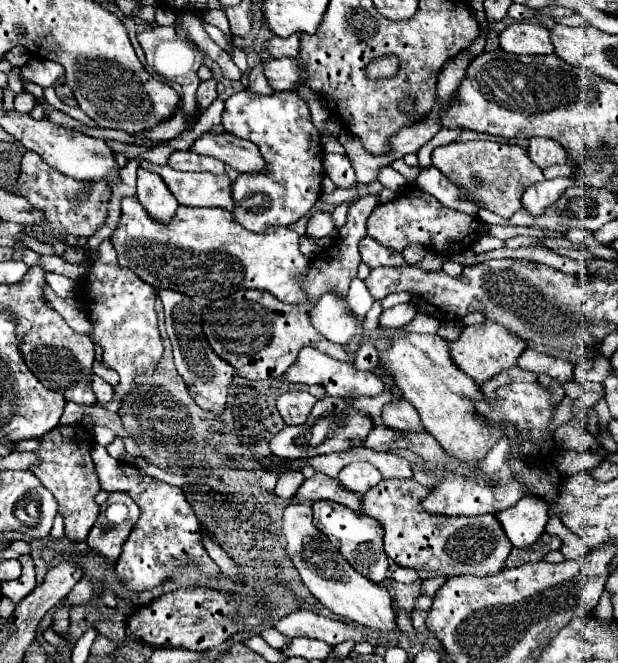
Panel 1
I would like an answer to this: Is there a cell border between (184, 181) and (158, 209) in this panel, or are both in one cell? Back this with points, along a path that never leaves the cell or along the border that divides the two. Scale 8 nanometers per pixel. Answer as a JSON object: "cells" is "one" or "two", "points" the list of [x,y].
{"cells":"two","points":[[140,167],[157,172],[166,183],[166,186],[172,191],[179,205]]}

